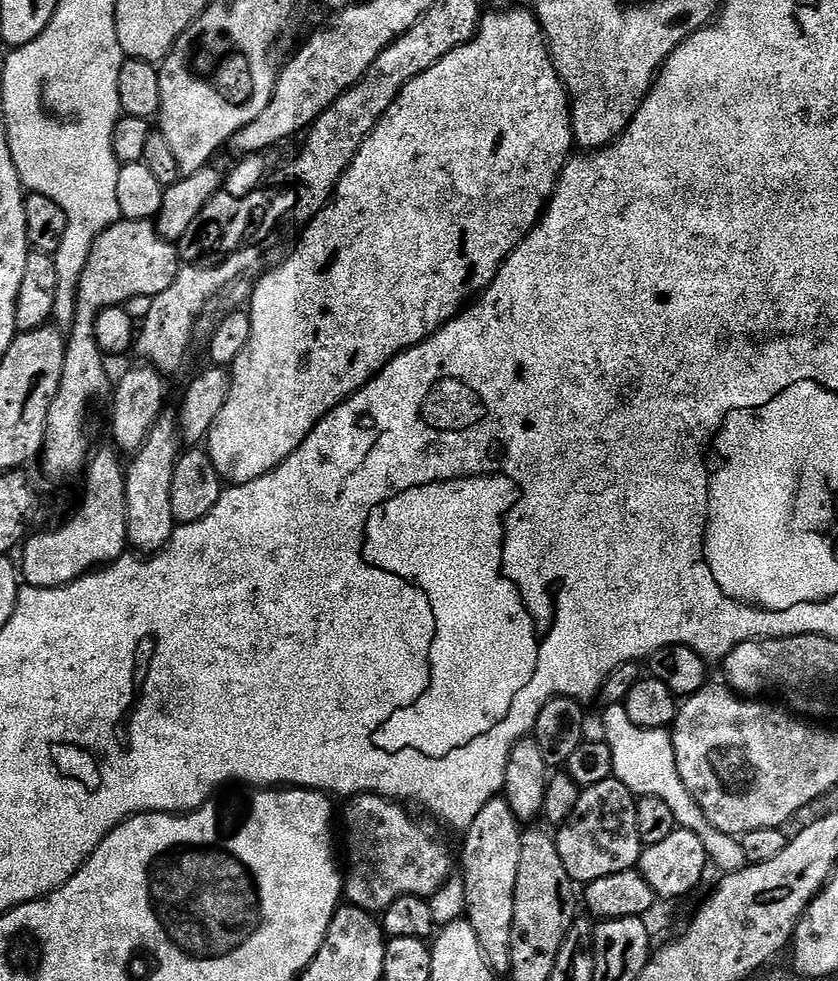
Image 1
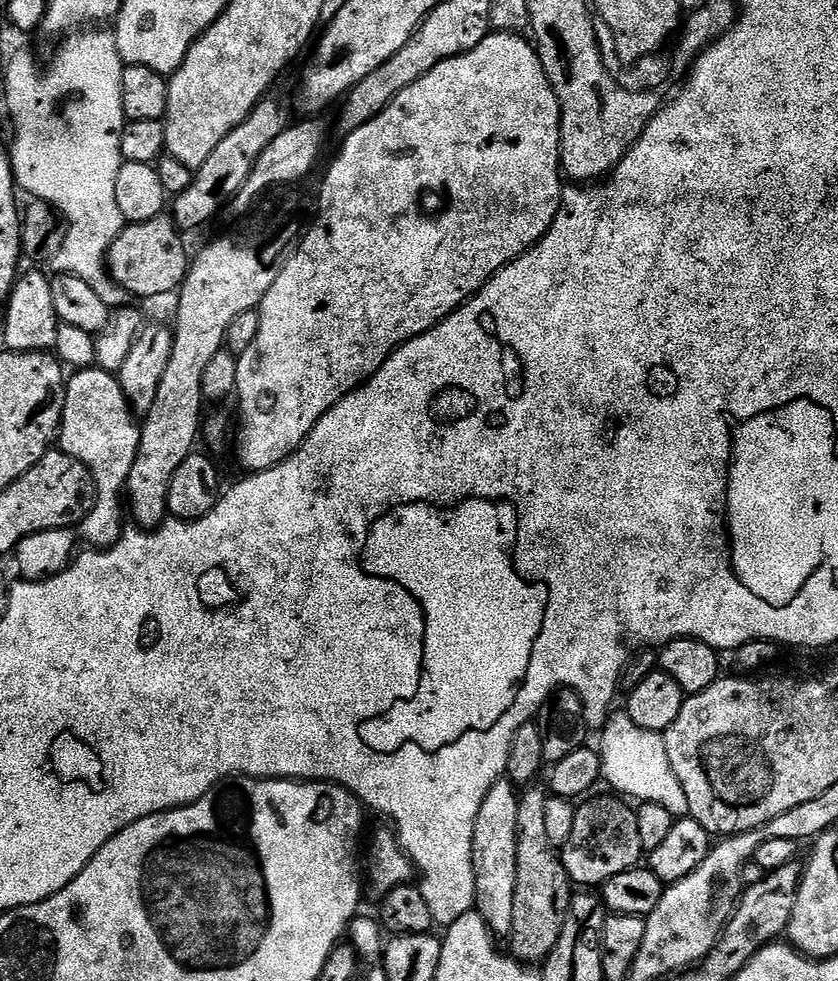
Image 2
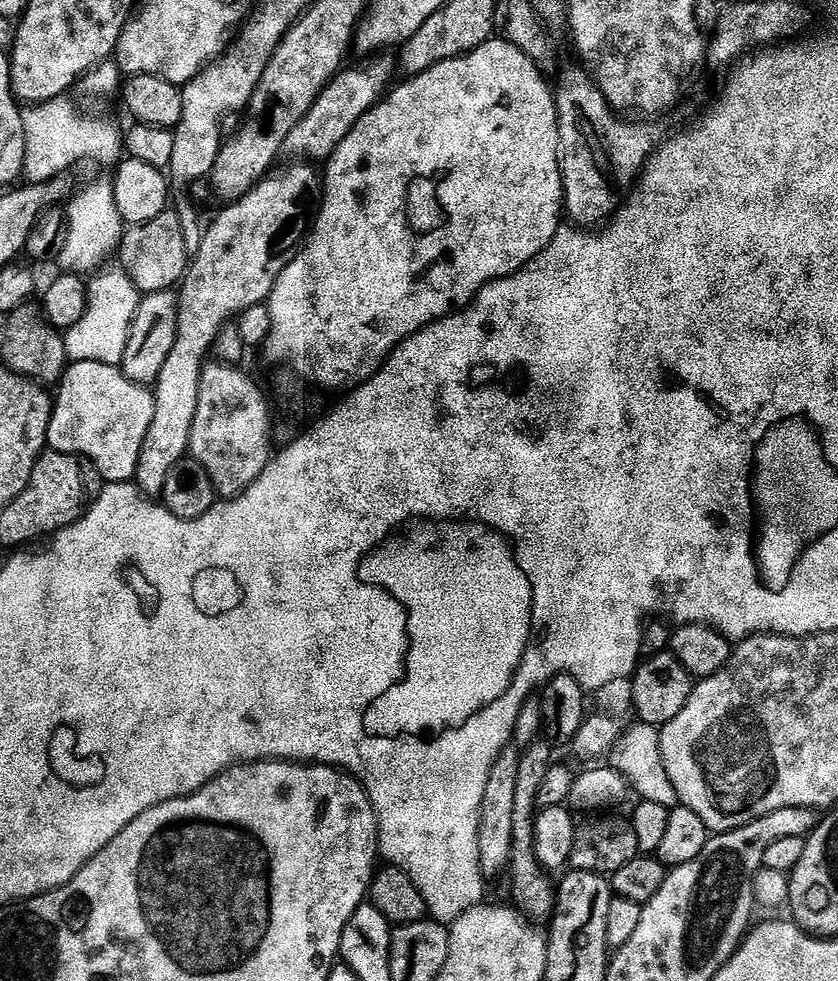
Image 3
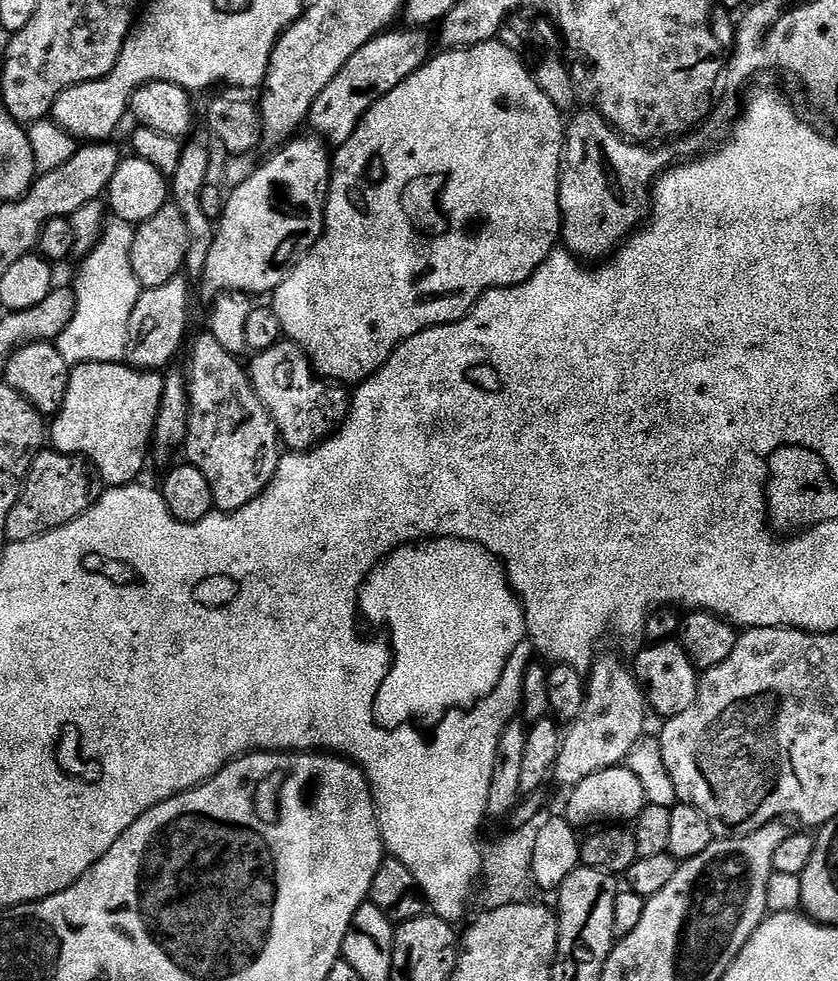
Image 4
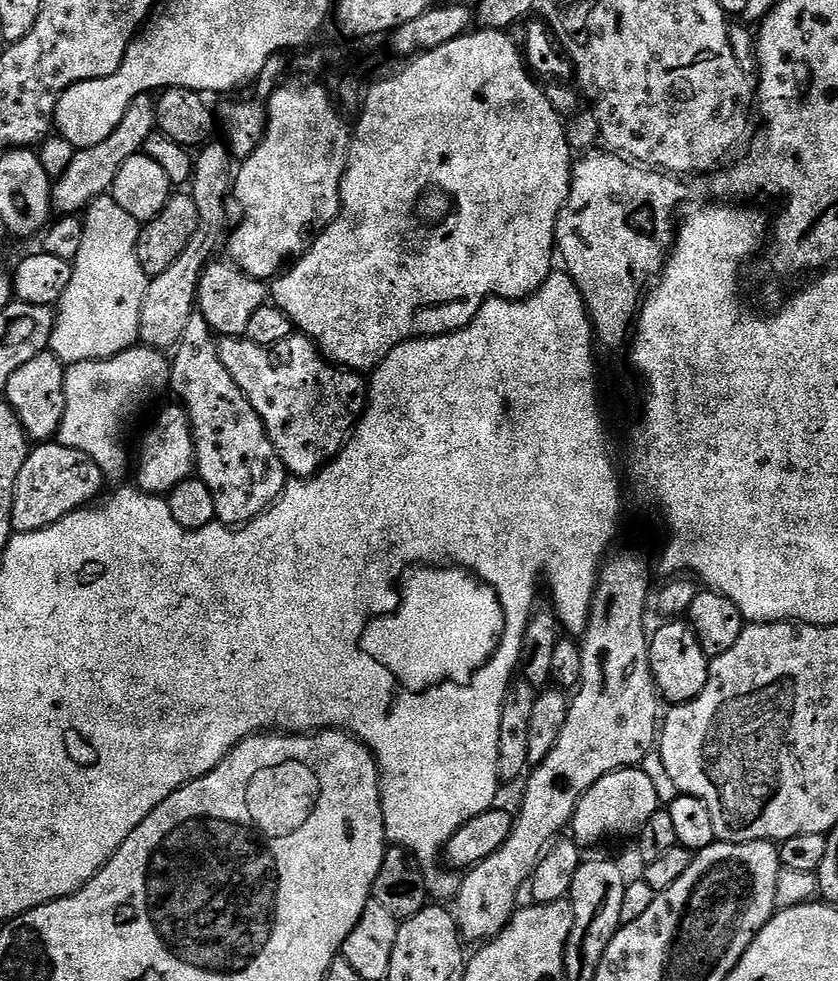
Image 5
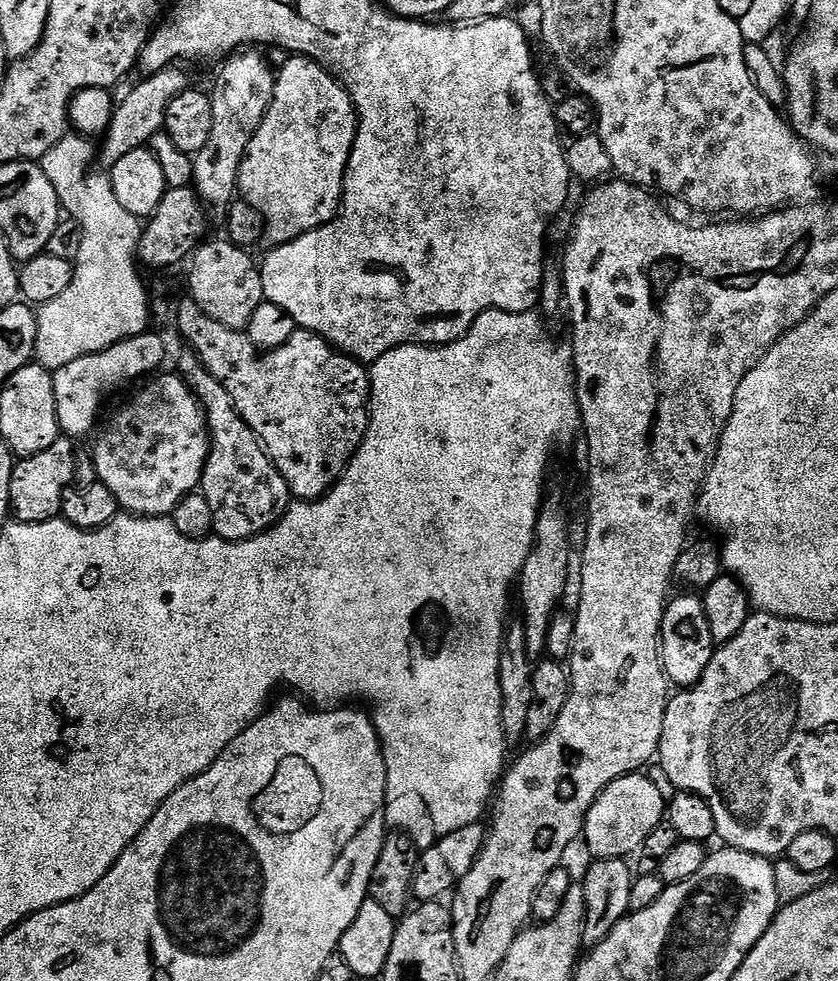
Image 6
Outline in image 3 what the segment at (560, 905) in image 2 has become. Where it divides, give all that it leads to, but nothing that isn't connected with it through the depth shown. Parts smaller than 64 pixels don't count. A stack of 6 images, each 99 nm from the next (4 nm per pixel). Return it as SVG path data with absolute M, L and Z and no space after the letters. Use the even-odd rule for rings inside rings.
M547 742L534 743L529 749L523 751L518 766L518 787L514 793L514 838L512 839L512 863L510 865L513 900L511 903L532 922L544 919L547 921L556 910L557 885L553 877L544 871L534 847L539 788L554 763L552 752L554 752L553 745Z

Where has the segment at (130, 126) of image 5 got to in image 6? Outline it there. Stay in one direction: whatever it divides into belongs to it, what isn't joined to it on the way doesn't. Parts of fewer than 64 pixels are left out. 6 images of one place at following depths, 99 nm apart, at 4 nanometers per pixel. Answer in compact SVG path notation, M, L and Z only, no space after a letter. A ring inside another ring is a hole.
M173 66L163 68L157 72L145 75L141 84L136 84L124 96L124 101L115 105L112 120L108 124L108 131L103 133L102 141L98 148L99 163L105 169L111 170L121 158L126 158L134 150L151 145L154 134L163 132L166 122L166 110L178 94L189 91L188 76L183 72L183 67Z

